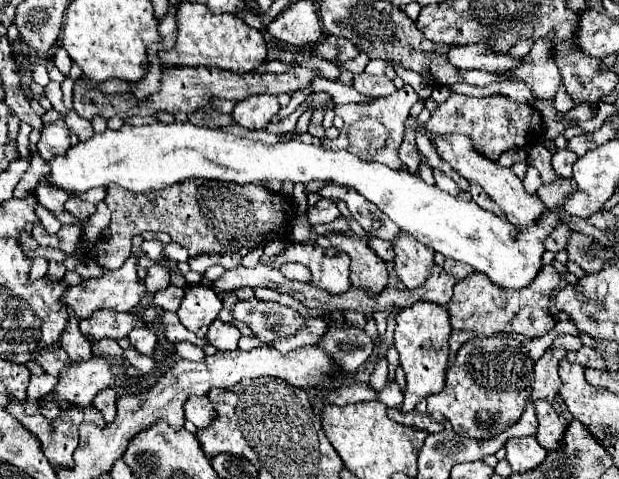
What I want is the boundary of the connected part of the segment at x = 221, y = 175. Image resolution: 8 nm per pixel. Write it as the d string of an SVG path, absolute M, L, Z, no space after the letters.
M153 122L145 126L123 124L119 132L105 130L103 134L95 134L93 138L71 146L65 156L57 156L49 164L51 172L45 180L67 192L85 192L89 188L109 184L117 184L131 192L147 192L153 188L173 186L187 178L217 180L227 184L269 180L307 184L319 180L345 186L373 202L401 228L401 232L415 236L421 244L443 254L445 258L473 266L477 272L487 274L493 284L507 290L519 290L531 284L541 270L545 238L559 226L559 222L563 222L559 210L545 210L539 224L531 224L531 228L515 228L505 218L501 220L471 200L455 198L437 186L429 186L407 170L393 170L379 162L361 160L351 152L329 150L315 144L303 144L299 140L267 146L263 142L227 134L219 128L195 126L191 122Z

